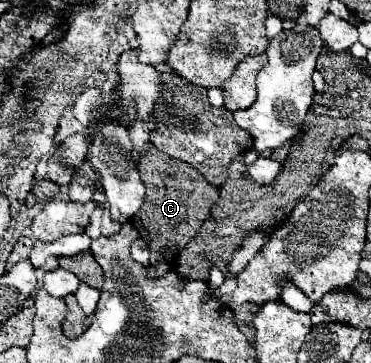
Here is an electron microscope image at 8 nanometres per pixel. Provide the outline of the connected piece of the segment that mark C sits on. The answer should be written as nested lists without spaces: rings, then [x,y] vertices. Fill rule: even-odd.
[[[148,144],[148,150],[140,156],[138,170],[146,186],[146,196],[140,212],[130,222],[140,232],[140,238],[148,244],[150,260],[162,260],[160,254],[166,248],[182,250],[184,244],[196,236],[200,224],[208,218],[212,204],[218,200],[218,188],[210,186],[194,166],[170,158],[152,144]]]

